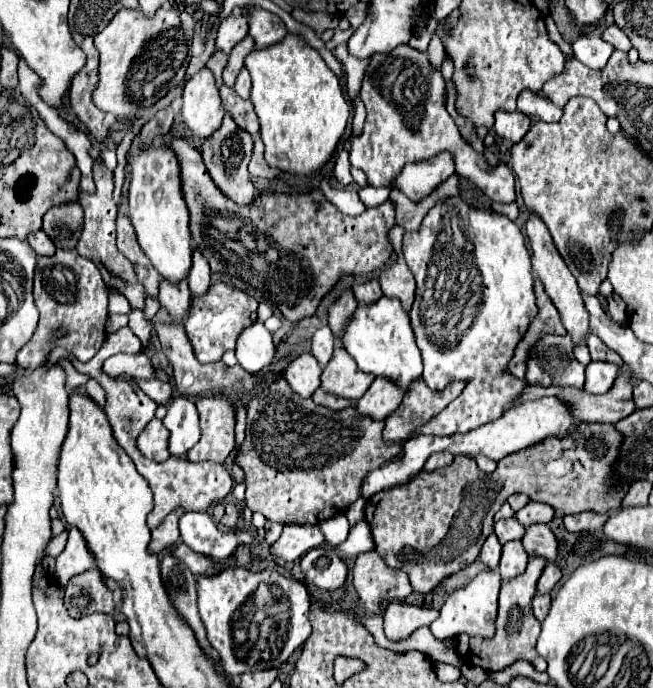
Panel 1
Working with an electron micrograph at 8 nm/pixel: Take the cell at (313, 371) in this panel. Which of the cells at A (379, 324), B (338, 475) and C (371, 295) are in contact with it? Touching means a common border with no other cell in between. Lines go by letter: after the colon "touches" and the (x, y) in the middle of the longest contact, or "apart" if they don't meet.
A: apart
B: touches (294, 391)
C: apart

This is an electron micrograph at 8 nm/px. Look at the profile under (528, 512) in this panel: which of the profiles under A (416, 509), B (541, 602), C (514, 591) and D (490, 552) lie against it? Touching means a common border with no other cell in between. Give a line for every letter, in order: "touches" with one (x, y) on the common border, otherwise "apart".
A: touches (545, 503)
B: apart
C: apart
D: apart

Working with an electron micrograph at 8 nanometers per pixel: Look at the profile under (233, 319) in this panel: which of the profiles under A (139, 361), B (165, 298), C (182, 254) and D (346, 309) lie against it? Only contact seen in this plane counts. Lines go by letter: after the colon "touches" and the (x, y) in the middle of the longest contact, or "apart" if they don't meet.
A: apart
B: touches (188, 310)
C: apart
D: apart

